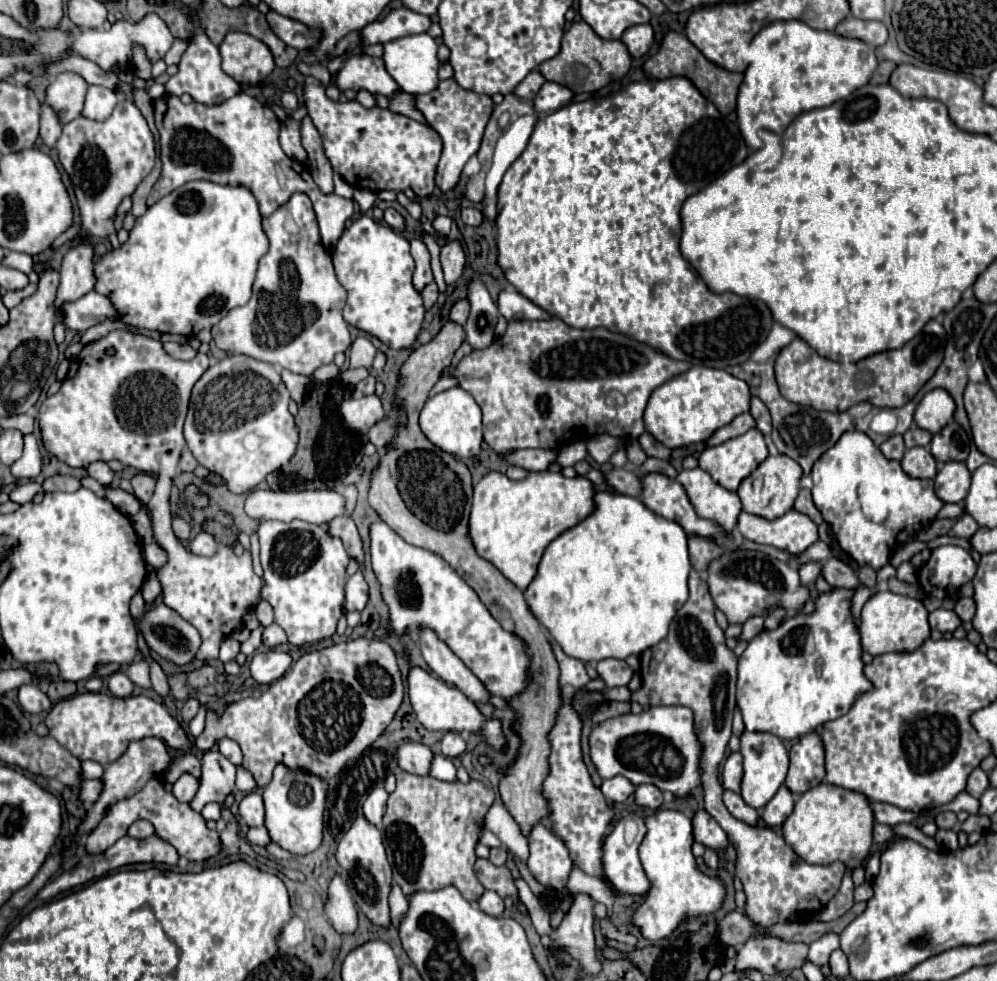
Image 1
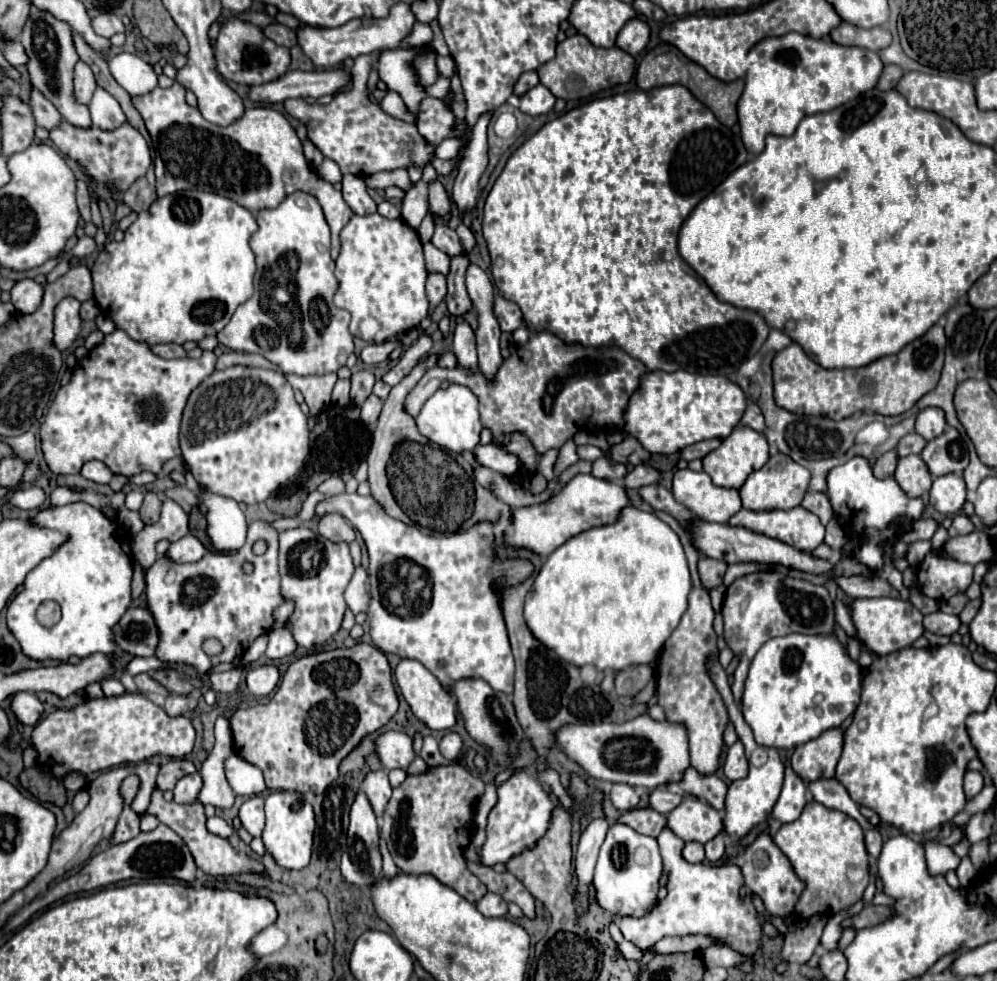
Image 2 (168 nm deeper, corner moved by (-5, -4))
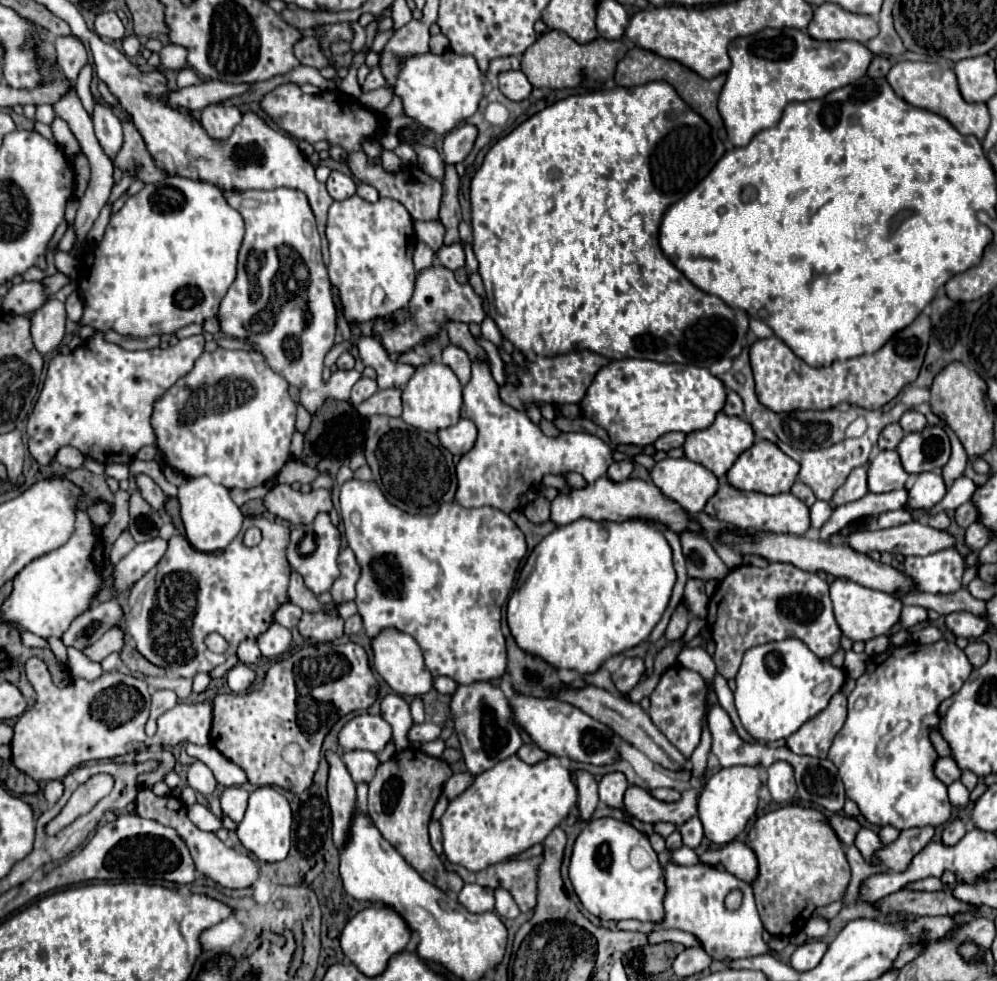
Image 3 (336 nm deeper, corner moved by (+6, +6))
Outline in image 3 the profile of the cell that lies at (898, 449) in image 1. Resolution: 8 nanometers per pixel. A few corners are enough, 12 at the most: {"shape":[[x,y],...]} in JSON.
{"shape":[[867,466],[849,474],[833,496],[835,506],[867,494]]}

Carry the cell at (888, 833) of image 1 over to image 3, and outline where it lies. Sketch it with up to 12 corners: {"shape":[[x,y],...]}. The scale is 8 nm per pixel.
{"shape":[[829,816],[829,826],[843,846],[851,846],[859,830],[857,820]]}

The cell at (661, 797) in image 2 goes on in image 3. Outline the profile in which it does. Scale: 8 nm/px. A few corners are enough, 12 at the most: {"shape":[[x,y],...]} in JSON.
{"shape":[[655,788],[651,794],[663,802],[677,802],[681,794],[671,788]]}

